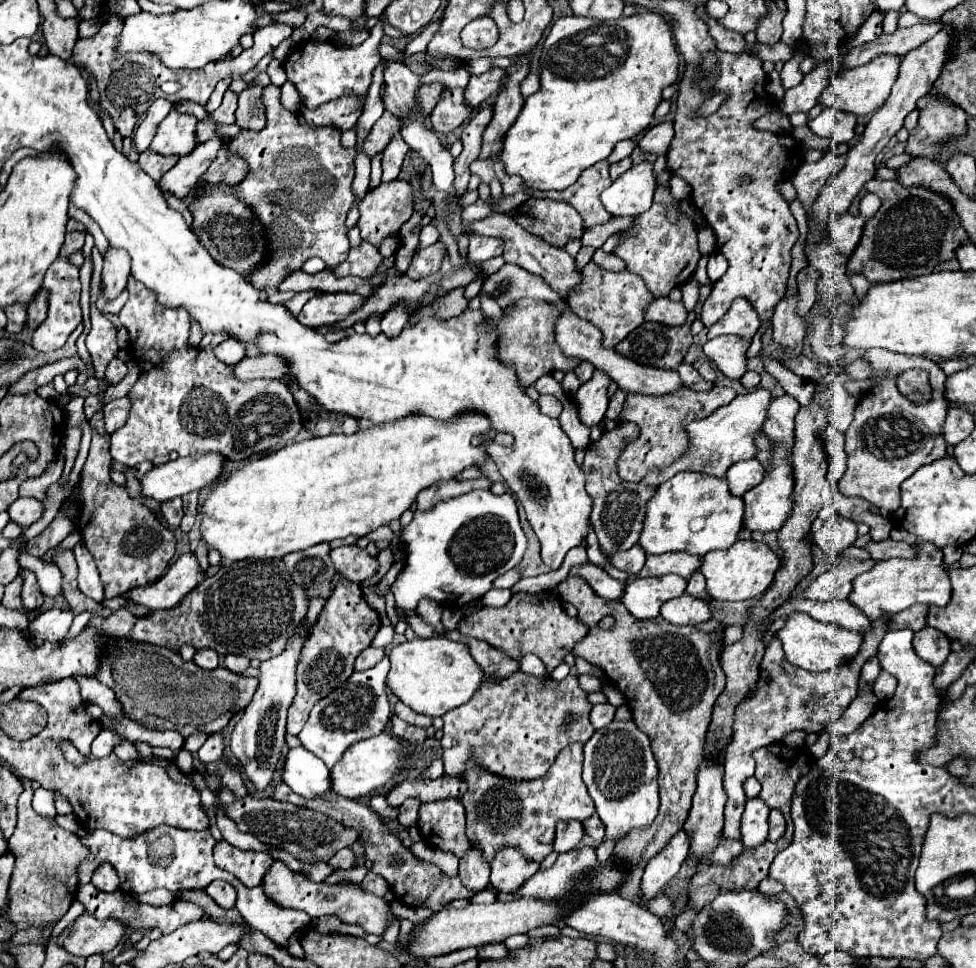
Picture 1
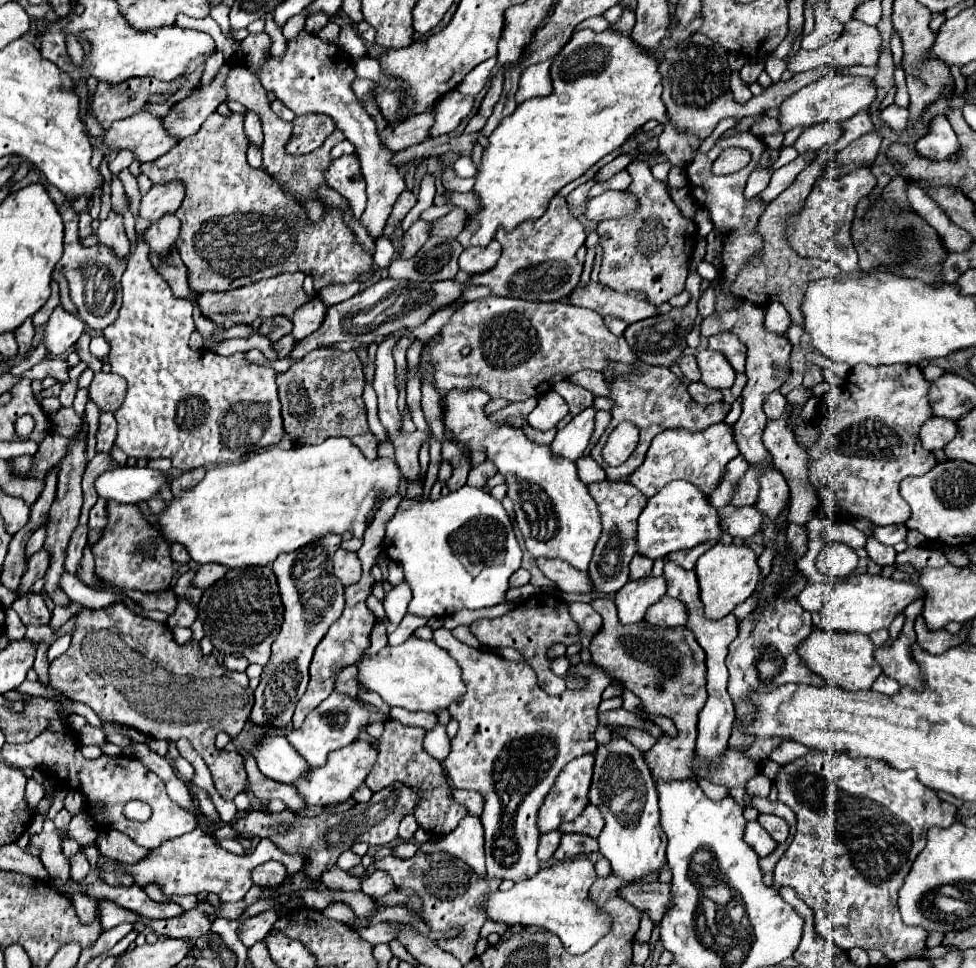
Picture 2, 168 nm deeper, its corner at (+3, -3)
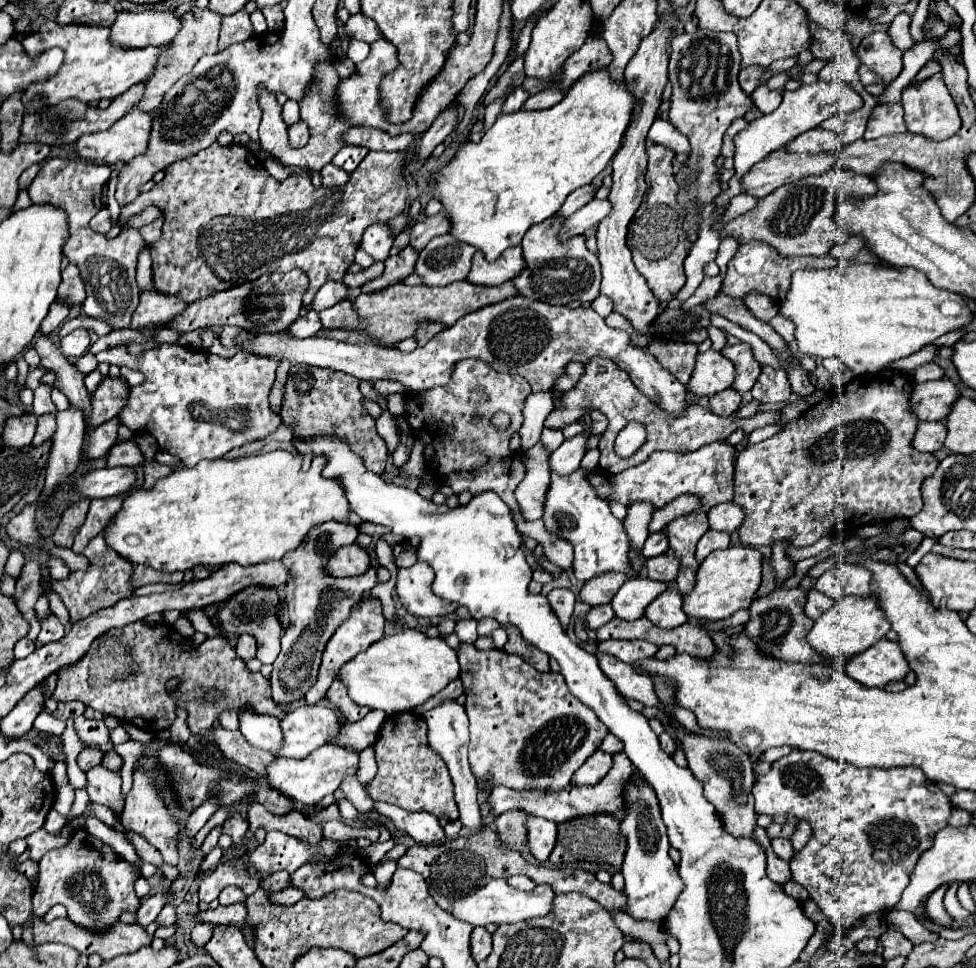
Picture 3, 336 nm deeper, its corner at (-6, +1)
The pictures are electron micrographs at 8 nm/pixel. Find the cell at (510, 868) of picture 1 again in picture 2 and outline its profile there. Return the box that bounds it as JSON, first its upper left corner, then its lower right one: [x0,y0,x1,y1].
[434,627,612,879]

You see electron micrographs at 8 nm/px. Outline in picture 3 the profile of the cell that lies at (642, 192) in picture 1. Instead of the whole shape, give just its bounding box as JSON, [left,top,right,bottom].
[561,199,611,239]

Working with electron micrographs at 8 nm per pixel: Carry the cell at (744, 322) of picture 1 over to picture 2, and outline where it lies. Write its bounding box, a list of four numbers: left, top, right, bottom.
[710,333,746,373]

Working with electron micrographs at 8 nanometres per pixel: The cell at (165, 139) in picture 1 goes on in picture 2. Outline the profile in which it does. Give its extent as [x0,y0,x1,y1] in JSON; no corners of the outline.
[102,111,178,163]

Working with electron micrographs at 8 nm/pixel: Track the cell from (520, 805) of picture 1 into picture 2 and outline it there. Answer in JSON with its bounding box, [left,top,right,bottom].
[538,753,594,833]

